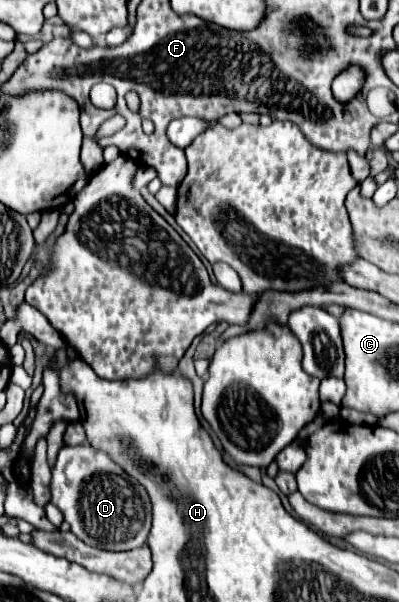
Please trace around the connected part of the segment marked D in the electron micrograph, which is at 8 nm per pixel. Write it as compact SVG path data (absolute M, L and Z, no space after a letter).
M65 445L51 469L51 503L71 525L71 533L83 543L109 549L129 551L143 547L151 529L151 501L145 487L117 465L107 453L85 445Z

